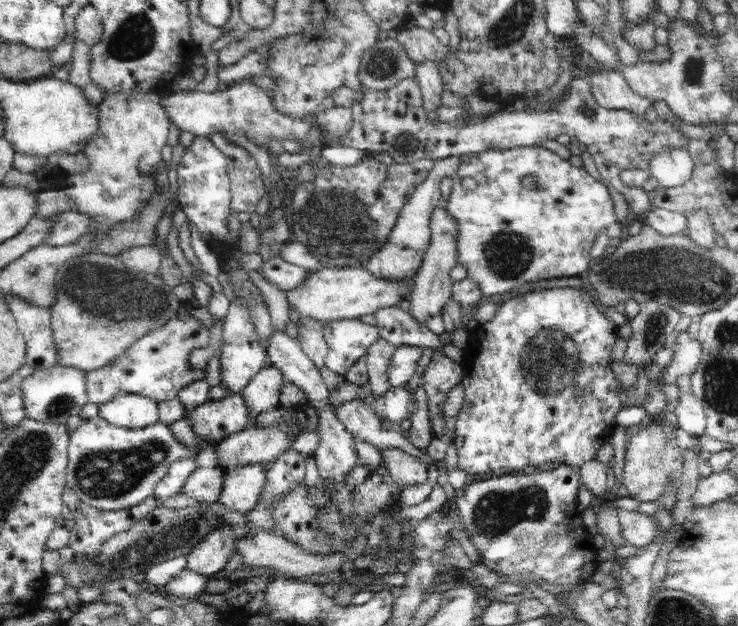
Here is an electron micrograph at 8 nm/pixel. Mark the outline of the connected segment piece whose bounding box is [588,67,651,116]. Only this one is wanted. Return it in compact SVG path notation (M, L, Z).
M616 69L597 71L588 76L592 93L602 108L608 110L628 110L636 115L644 115L651 108L650 101L636 94L628 85L626 77Z

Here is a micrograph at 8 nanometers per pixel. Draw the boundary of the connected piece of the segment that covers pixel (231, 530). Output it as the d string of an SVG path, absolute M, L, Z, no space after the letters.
M233 525L212 529L212 532L201 539L187 554L186 567L209 579L214 578L233 554L236 536L238 536L238 528Z

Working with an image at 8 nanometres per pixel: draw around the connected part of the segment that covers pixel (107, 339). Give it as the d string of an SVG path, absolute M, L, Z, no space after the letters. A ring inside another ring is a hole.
M96 252L73 257L58 268L56 300L49 306L60 365L68 365L87 373L112 364L137 338L147 335L148 331L161 327L169 318L176 316L178 307L184 303L170 291L160 276L127 268L119 256Z

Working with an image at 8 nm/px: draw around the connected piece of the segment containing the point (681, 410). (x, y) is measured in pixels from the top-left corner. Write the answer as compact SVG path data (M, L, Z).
M681 392L676 406L675 414L678 417L677 426L680 426L684 433L695 437L705 434L706 414L702 401L698 400L692 393Z

